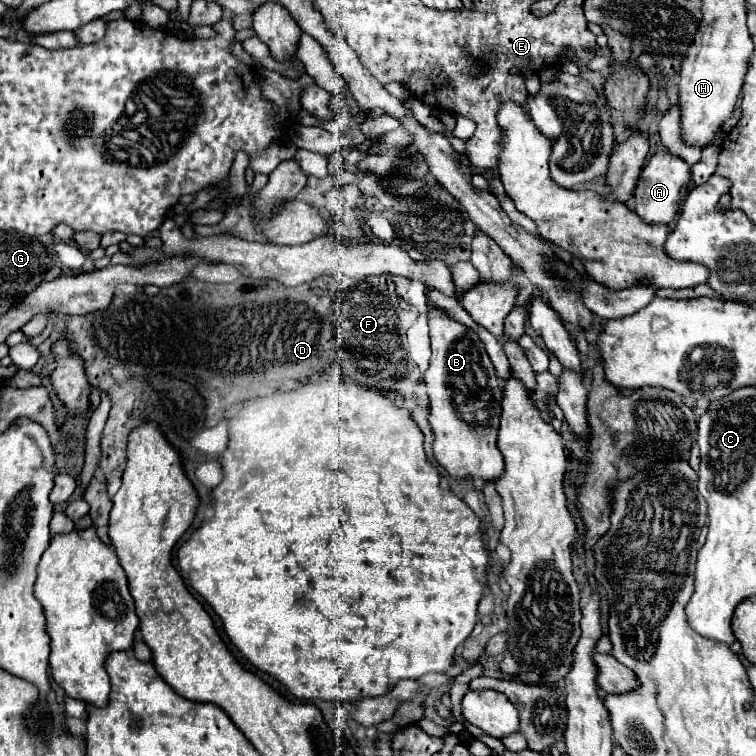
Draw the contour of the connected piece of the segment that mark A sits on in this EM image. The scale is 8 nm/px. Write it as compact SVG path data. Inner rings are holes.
M667 149L657 151L641 171L635 189L635 213L647 223L663 223L669 225L679 209L679 203L685 199L685 185L689 187L691 167L679 157L669 153Z

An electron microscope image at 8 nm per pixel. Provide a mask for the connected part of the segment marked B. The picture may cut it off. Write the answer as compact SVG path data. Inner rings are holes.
M433 307L429 311L429 329L433 355L423 383L427 385L431 403L429 423L435 433L433 453L441 467L457 481L483 479L485 483L495 483L503 475L503 455L497 449L503 399L501 379L481 339L469 327Z

